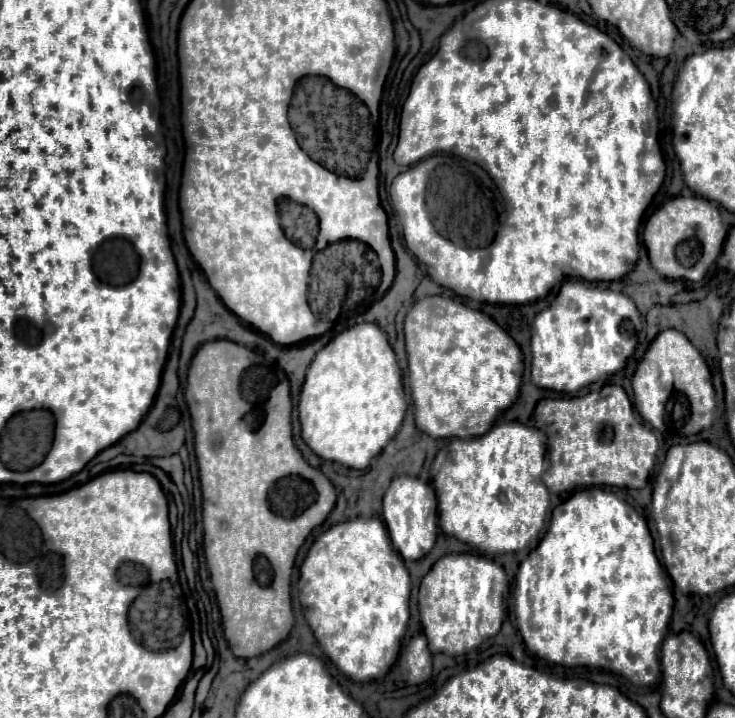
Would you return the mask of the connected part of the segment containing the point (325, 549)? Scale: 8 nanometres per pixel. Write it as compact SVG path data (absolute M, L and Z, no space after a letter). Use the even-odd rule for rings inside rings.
M352 519L330 527L310 547L300 567L300 603L304 617L330 661L352 681L370 681L386 675L396 663L408 625L410 577L400 555L392 549L380 519Z

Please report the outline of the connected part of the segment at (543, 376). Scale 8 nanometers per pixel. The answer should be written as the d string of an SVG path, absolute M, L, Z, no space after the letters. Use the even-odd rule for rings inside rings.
M566 281L558 297L532 323L532 383L542 389L576 393L600 377L614 375L632 355L640 329L636 305L622 293Z

